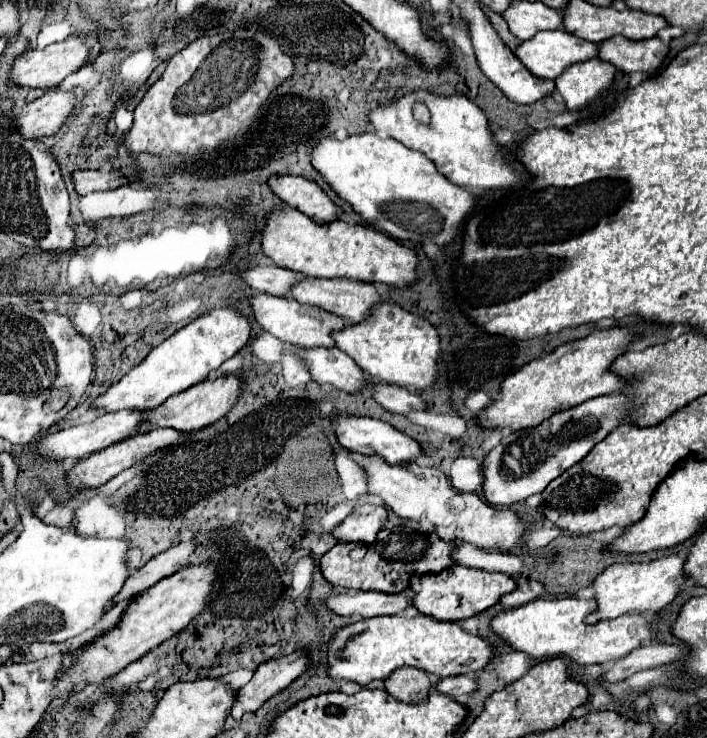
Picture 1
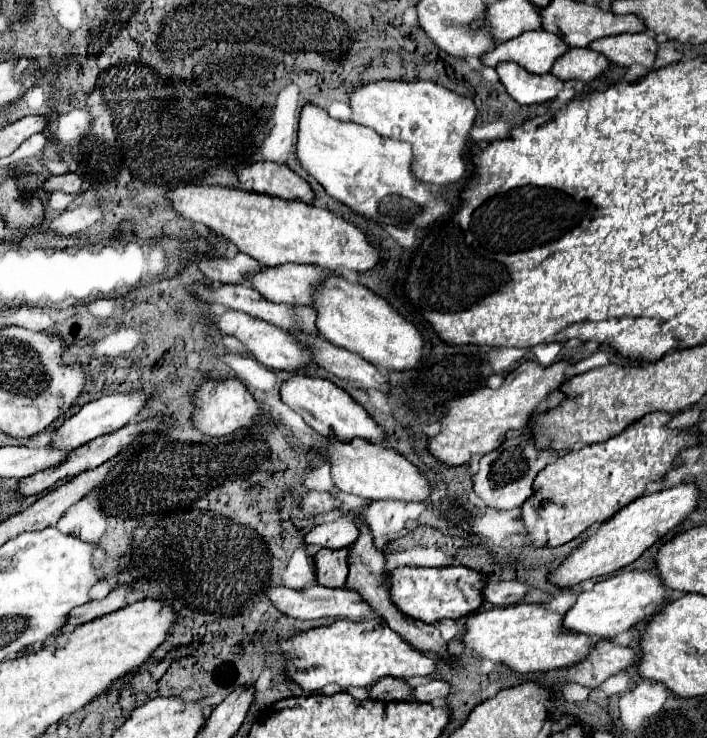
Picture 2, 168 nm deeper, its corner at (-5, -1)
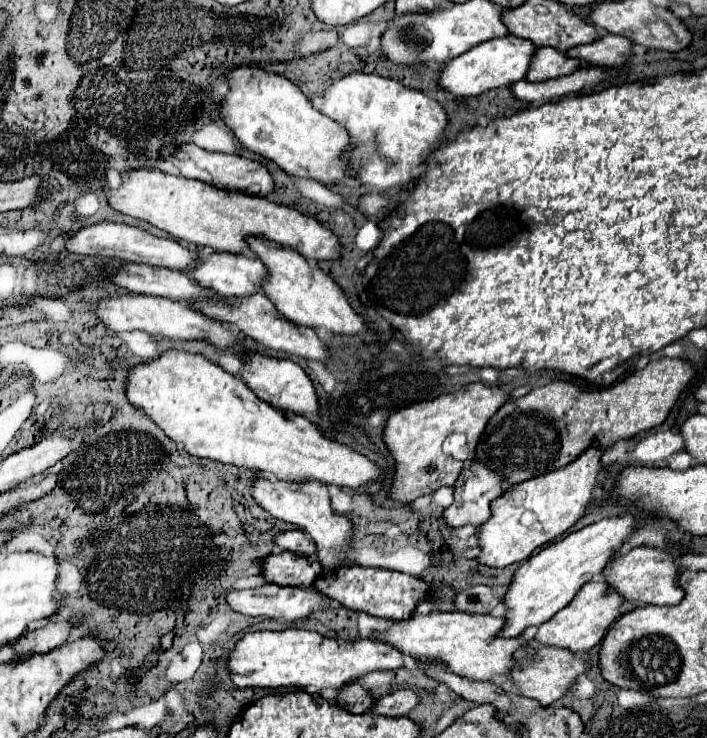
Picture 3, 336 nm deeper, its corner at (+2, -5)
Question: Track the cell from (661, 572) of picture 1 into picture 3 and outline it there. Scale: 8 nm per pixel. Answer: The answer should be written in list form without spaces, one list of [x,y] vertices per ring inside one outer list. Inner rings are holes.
[[[589,582],[563,610],[559,610],[551,620],[539,626],[535,634],[535,642],[543,646],[569,648],[575,652],[591,650],[605,638],[611,624],[619,618],[619,610],[623,604],[625,604],[625,598],[617,590],[611,590],[607,582]]]

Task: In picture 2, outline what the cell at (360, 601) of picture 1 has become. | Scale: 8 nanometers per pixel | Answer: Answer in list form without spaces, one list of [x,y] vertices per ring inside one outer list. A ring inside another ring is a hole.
[[[270,586],[266,588],[266,596],[270,602],[286,616],[298,618],[298,620],[316,620],[322,616],[332,618],[360,618],[366,614],[372,614],[370,606],[360,598],[358,592],[346,590],[346,588],[324,588],[324,586],[308,586],[304,590],[290,590],[284,586]]]

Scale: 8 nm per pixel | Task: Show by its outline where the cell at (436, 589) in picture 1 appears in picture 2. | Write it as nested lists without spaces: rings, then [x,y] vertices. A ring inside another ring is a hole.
[[[400,566],[388,572],[388,590],[390,600],[410,618],[422,620],[426,624],[444,620],[444,618],[464,618],[474,612],[482,602],[482,584],[484,576],[464,568],[464,566],[448,566],[448,568],[412,568]]]

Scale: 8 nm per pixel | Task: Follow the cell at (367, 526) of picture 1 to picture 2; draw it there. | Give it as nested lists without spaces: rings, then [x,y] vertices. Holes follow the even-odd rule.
[[[350,510],[334,522],[318,524],[304,536],[304,544],[320,546],[320,548],[332,548],[332,550],[348,548],[358,538],[358,532],[360,532],[358,530],[358,518],[360,516],[362,516],[360,512]]]

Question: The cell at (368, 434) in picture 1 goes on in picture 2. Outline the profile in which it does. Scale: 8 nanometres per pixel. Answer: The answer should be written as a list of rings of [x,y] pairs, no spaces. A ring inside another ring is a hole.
[[[296,374],[296,376],[288,378],[286,382],[282,382],[280,398],[286,406],[290,406],[294,412],[298,412],[302,416],[302,420],[310,428],[314,428],[320,436],[338,436],[340,440],[352,440],[356,436],[356,438],[364,438],[374,444],[386,444],[384,432],[372,420],[372,416],[330,380]]]

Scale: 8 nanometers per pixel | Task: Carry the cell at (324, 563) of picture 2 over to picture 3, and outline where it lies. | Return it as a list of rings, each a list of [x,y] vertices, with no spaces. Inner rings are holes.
[[[283,552],[265,558],[263,576],[279,586],[313,586],[325,574],[319,562],[309,562],[307,556]]]

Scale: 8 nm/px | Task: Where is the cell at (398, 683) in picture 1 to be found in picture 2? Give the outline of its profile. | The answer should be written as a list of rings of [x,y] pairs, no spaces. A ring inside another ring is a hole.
[[[382,678],[382,682],[376,682],[370,686],[368,698],[378,702],[402,702],[410,698],[410,686],[404,684],[404,680],[398,678]]]

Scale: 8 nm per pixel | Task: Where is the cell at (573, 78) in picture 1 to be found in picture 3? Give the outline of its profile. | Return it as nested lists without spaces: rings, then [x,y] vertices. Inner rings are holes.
[[[539,48],[535,52],[535,62],[531,62],[527,80],[541,82],[541,80],[559,78],[565,74],[573,74],[575,70],[579,70],[579,66],[581,66],[579,60],[565,56],[555,48]]]

